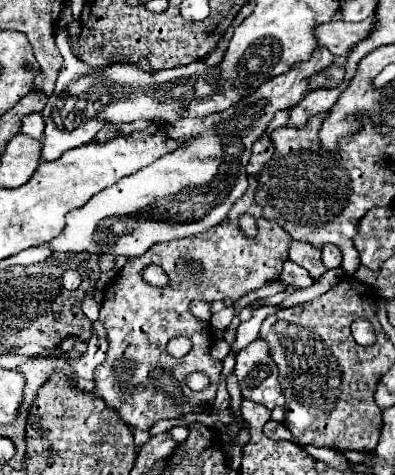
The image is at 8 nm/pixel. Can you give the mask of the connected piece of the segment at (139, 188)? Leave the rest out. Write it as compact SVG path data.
M317 47L311 61L297 63L285 75L269 79L257 91L245 95L241 103L229 107L229 111L207 115L205 119L185 117L177 123L165 123L165 135L171 139L185 139L185 143L149 167L103 189L83 207L71 211L65 217L65 229L45 245L51 251L139 257L155 243L193 237L215 227L247 191L245 165L251 157L251 145L265 133L277 111L289 109L301 101L307 93L309 77L321 73L335 61L337 59L329 49Z

